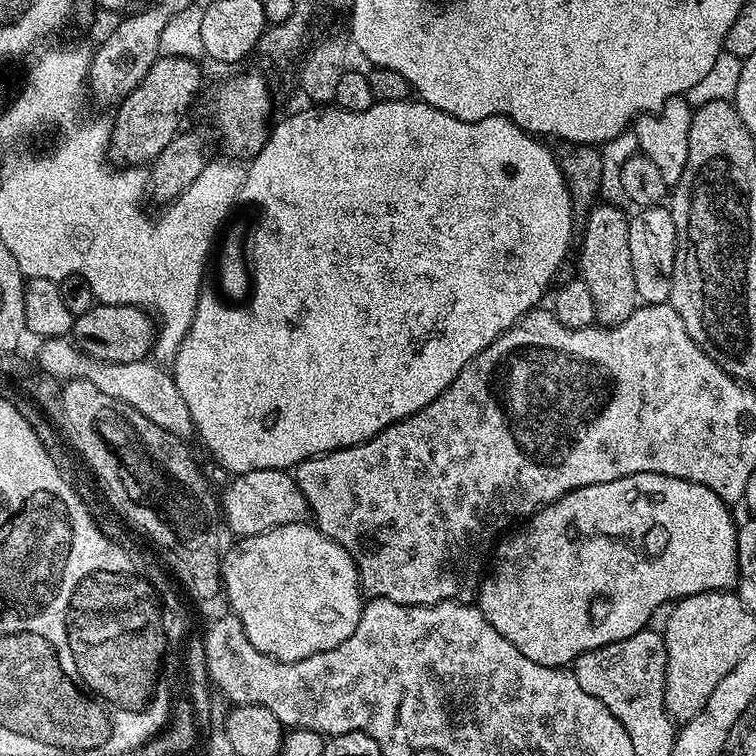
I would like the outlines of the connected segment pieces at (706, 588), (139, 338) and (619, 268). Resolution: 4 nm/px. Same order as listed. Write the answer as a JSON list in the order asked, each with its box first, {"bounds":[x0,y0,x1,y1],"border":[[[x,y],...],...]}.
[{"bounds":[478,472,740,668],"border":[[[639,472],[626,478],[614,478],[614,482],[598,482],[594,486],[582,486],[538,510],[497,543],[490,557],[490,567],[480,582],[478,607],[486,622],[490,622],[490,626],[494,626],[494,630],[498,630],[498,634],[502,634],[506,642],[510,642],[510,646],[515,646],[526,658],[530,658],[530,662],[538,662],[538,666],[564,668],[590,650],[622,642],[622,638],[630,638],[645,631],[651,611],[663,603],[685,600],[688,596],[703,592],[727,592],[735,589],[740,582],[740,571],[736,541],[738,524],[737,521],[732,521],[732,512],[733,509],[725,504],[722,498],[718,498],[714,490],[698,482],[666,474]]]},{"bounds":[72,304,155,362],"border":[[[95,304],[88,312],[73,319],[72,338],[76,346],[95,360],[112,362],[142,361],[155,345],[155,323],[143,309],[117,304]]]},{"bounds":[579,203,638,328],"border":[[[597,203],[587,213],[584,220],[584,237],[579,237],[580,272],[579,279],[586,282],[594,298],[595,323],[609,328],[618,322],[626,322],[638,306],[636,287],[634,286],[634,266],[630,262],[629,217],[624,216],[620,208],[612,204]]]}]

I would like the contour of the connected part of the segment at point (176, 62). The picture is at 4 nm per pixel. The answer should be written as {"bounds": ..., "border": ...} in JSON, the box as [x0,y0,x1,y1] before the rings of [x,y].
{"bounds":[108,55,200,166],"border":[[[161,55],[150,66],[146,78],[120,101],[111,117],[112,137],[108,142],[108,158],[117,166],[148,166],[152,159],[181,131],[184,111],[200,92],[200,68],[195,59],[186,56]]]}

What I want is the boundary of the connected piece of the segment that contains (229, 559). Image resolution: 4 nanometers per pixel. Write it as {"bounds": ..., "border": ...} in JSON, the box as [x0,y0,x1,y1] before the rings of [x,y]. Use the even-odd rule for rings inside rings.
{"bounds":[220,521,364,661],"border":[[[305,521],[239,539],[229,552],[227,549],[223,553],[220,578],[223,595],[228,595],[227,607],[242,622],[251,644],[280,661],[300,661],[344,642],[358,626],[364,605],[356,563],[342,546],[326,538],[316,525]]]}

